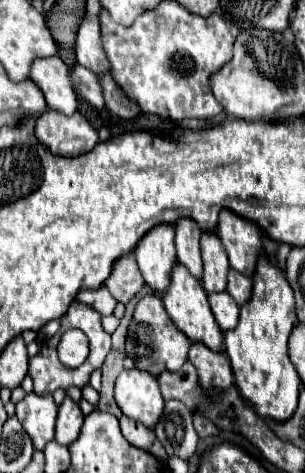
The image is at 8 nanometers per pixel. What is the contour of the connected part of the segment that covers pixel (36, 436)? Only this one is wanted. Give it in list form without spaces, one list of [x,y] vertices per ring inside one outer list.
[[[28,393],[16,403],[16,417],[38,451],[42,451],[54,439],[56,413],[58,405],[54,403],[52,395]]]

